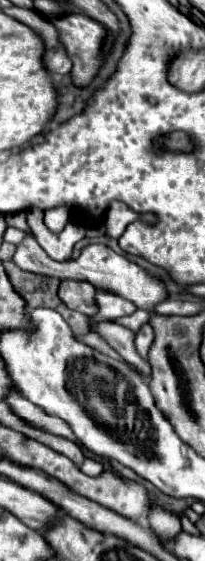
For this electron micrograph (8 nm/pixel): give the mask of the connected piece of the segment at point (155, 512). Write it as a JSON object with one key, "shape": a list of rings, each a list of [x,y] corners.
{"shape":[[[152,507],[150,515],[148,515],[148,523],[150,523],[152,531],[154,531],[156,535],[164,537],[164,539],[166,539],[166,535],[168,535],[168,539],[174,537],[174,535],[180,533],[180,529],[182,529],[178,515],[172,515],[170,511],[166,511],[166,509],[162,509],[162,507]]]}

